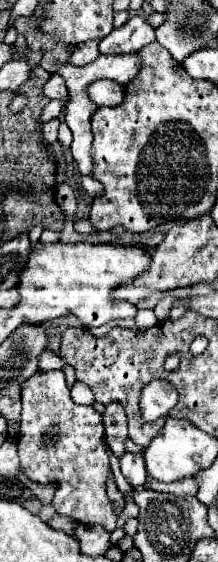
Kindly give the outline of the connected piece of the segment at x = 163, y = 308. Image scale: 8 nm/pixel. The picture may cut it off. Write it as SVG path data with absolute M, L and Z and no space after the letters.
M166 296L166 298L162 298L162 300L156 304L154 312L156 312L156 318L158 318L158 322L164 322L164 320L168 320L170 306L172 306L176 300L178 300L178 298L174 298L174 296Z

